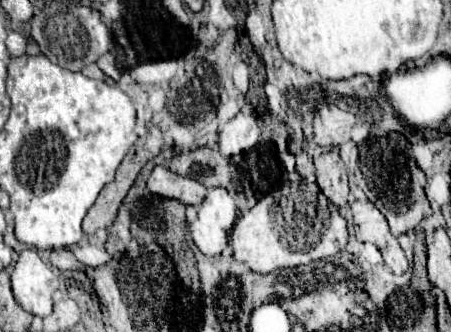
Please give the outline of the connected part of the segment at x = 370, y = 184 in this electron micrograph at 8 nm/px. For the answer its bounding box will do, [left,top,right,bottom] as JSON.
[360,132,430,236]

